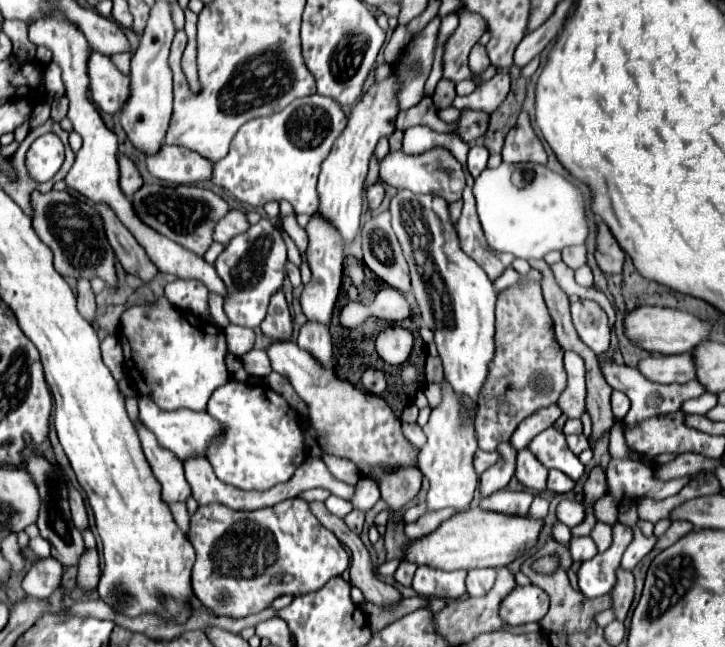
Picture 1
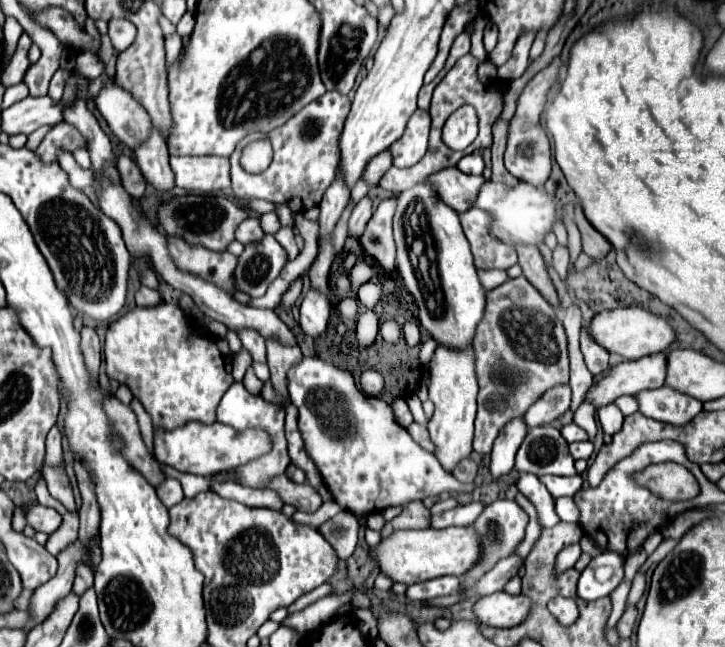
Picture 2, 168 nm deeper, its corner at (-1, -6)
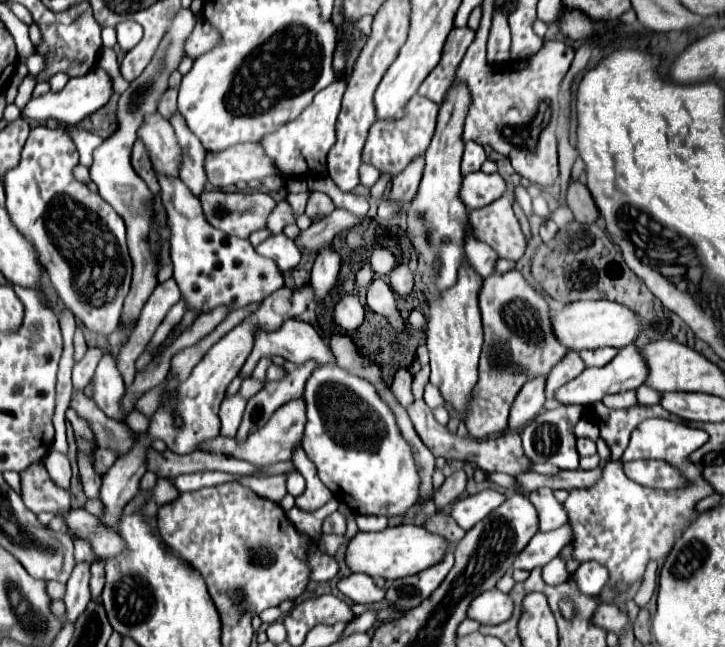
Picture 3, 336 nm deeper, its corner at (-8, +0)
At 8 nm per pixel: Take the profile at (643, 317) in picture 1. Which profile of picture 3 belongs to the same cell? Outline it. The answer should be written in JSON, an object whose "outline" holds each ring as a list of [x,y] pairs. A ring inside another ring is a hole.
{"outline":[[[580,300],[566,304],[558,314],[552,314],[552,330],[568,350],[594,350],[594,348],[624,348],[632,344],[642,332],[642,320],[626,306],[610,300]]]}

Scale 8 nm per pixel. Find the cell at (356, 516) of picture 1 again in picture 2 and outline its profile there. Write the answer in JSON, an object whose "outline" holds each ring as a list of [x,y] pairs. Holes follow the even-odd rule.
{"outline":[[[343,510],[341,514],[337,514],[335,518],[327,520],[325,524],[319,526],[319,532],[327,538],[327,542],[337,550],[339,554],[339,560],[347,560],[355,546],[357,546],[357,540],[359,540],[359,522],[357,518]]]}

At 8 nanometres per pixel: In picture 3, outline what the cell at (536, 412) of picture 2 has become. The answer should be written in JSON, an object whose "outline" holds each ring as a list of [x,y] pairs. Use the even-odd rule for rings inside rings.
{"outline":[[[570,350],[568,356],[564,356],[564,360],[560,360],[560,364],[556,364],[556,368],[552,368],[552,372],[548,374],[546,396],[552,398],[552,394],[556,392],[556,388],[560,388],[560,384],[566,384],[566,382],[574,380],[578,374],[582,374],[584,368],[586,368],[586,364],[578,356],[578,352]]]}

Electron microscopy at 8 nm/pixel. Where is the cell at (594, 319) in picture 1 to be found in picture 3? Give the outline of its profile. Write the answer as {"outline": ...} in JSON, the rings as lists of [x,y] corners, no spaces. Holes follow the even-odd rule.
{"outline":[[[596,348],[596,350],[582,350],[580,356],[586,366],[604,366],[616,356],[616,348]]]}

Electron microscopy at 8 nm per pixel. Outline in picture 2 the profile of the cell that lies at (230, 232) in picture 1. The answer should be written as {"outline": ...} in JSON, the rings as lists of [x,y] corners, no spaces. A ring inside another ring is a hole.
{"outline":[[[247,218],[237,226],[235,240],[243,244],[251,244],[251,242],[259,242],[261,238],[263,238],[263,230],[259,226],[259,218]]]}

